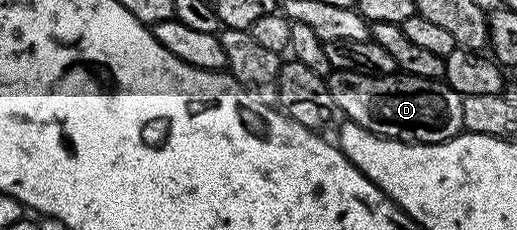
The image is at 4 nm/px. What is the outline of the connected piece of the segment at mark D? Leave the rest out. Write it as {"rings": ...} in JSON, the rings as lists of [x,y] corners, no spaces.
{"rings":[[[357,72],[328,73],[328,89],[343,110],[345,117],[351,123],[362,126],[379,136],[385,136],[391,140],[404,140],[407,144],[441,144],[464,132],[462,122],[462,102],[464,97],[459,96],[443,79],[430,79],[405,74],[395,76],[367,76]]]}

